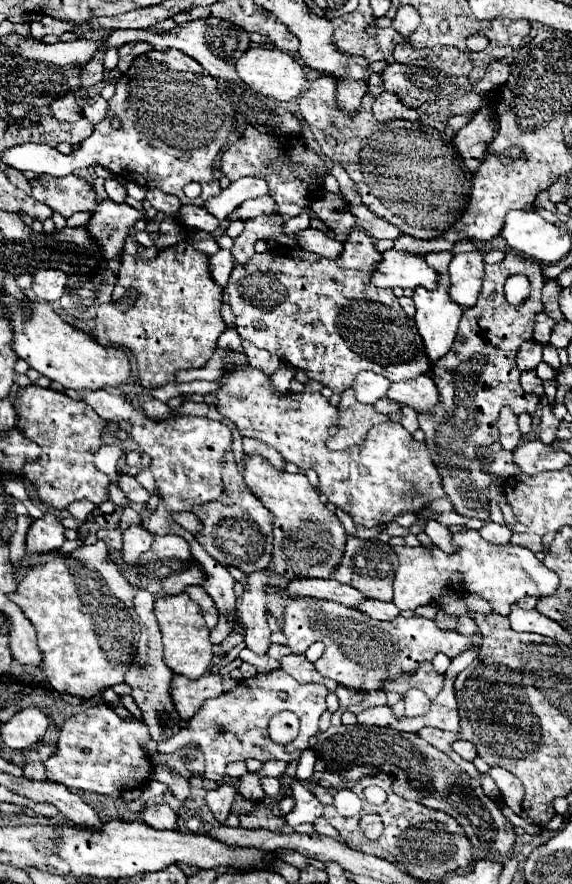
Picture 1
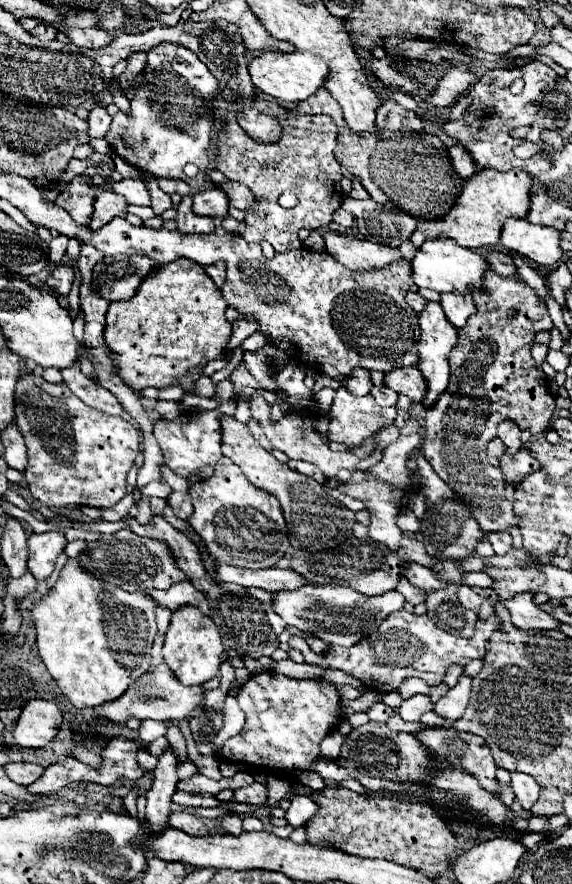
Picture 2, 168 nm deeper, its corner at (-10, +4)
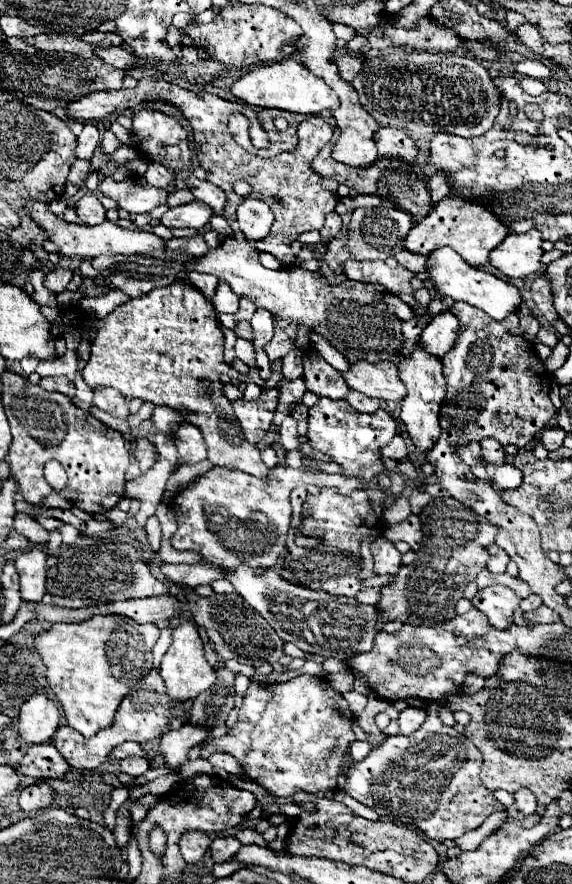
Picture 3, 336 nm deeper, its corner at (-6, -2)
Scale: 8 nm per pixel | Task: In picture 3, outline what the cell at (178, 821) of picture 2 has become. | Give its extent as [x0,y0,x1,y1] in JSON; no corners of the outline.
[180,832,212,864]

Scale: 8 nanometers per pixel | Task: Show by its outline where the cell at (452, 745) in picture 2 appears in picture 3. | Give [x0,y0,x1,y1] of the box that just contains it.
[344,712,506,842]

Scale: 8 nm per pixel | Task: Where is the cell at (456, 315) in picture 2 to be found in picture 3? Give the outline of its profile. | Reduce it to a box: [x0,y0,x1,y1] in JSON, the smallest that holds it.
[420,312,458,358]

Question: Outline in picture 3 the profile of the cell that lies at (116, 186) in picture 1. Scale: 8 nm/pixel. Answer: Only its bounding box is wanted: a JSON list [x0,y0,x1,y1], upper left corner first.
[100,176,168,214]

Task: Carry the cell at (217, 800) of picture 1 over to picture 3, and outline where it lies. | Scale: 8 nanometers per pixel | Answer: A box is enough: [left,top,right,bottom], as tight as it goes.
[210,838,240,864]

